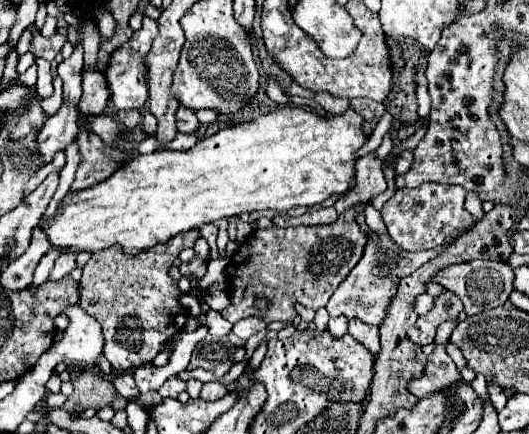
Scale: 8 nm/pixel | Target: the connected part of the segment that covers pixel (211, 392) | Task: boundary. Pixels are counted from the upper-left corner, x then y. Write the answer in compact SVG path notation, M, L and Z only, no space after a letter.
M215 381L213 383L205 383L203 389L201 389L201 399L205 399L205 401L217 401L217 399L221 399L225 395L227 395L227 389L223 385L215 383Z

